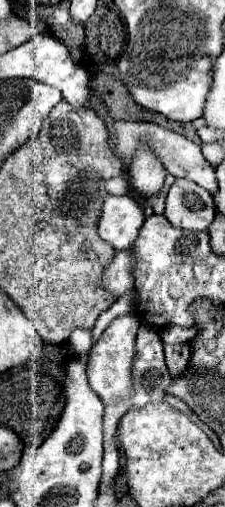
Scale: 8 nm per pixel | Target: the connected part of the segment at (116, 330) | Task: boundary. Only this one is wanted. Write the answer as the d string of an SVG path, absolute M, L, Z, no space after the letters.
M125 314L115 318L103 336L97 340L95 348L89 354L87 364L87 380L91 390L105 402L105 416L103 416L103 438L105 438L105 450L103 450L103 478L101 482L111 482L113 476L119 472L119 450L115 444L115 430L119 418L129 410L127 398L131 398L131 362L135 360L135 338L137 338L139 318L135 314Z

